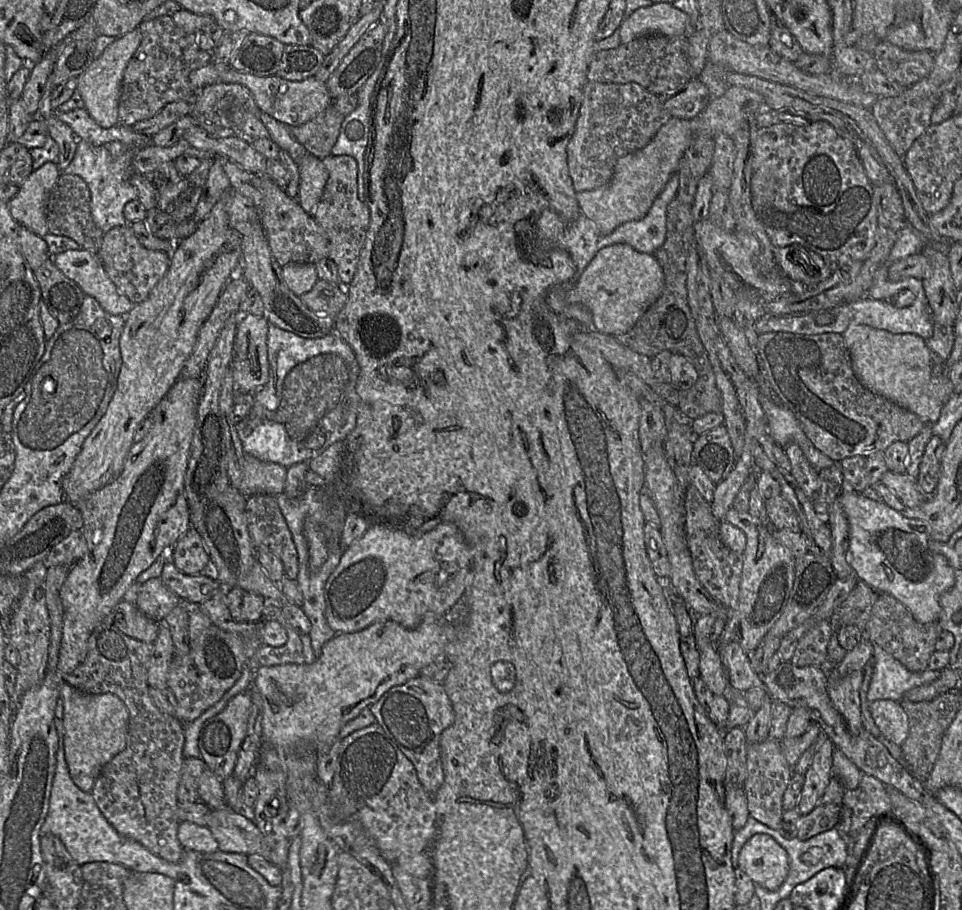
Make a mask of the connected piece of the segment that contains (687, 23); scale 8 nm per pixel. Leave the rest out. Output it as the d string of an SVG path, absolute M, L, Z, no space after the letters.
M654 3L636 9L622 21L618 34L621 43L628 43L646 35L690 37L696 29L688 14L675 8L671 3Z

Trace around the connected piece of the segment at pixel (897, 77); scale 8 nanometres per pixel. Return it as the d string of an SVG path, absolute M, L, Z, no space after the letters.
M880 42L871 55L878 71L906 88L928 76L934 65L934 54L927 50L903 50L887 42Z

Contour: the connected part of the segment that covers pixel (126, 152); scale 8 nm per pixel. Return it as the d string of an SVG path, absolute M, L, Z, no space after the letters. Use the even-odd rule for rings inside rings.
M83 107L68 112L55 110L53 115L67 124L80 139L77 142L76 153L71 163L62 173L77 175L87 184L90 191L90 212L95 224L104 232L128 223L123 210L126 203L137 199L137 190L129 182L134 173L132 169L133 156L150 143L150 137L137 133L132 127L116 125L111 128L99 126ZM119 141L123 144L123 152L112 158L105 144Z

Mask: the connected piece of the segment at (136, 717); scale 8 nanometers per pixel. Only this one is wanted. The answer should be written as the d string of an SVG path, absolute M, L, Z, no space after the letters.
M100 623L89 637L86 659L74 671L64 676L64 681L84 693L116 695L127 707L129 720L126 748L102 768L90 793L101 814L113 825L114 830L124 832L158 857L177 863L184 854L184 848L177 837L180 821L176 813L179 807L177 790L185 759L185 724L176 716L162 713L152 701L147 674L153 652L153 643L136 640L114 625Z

